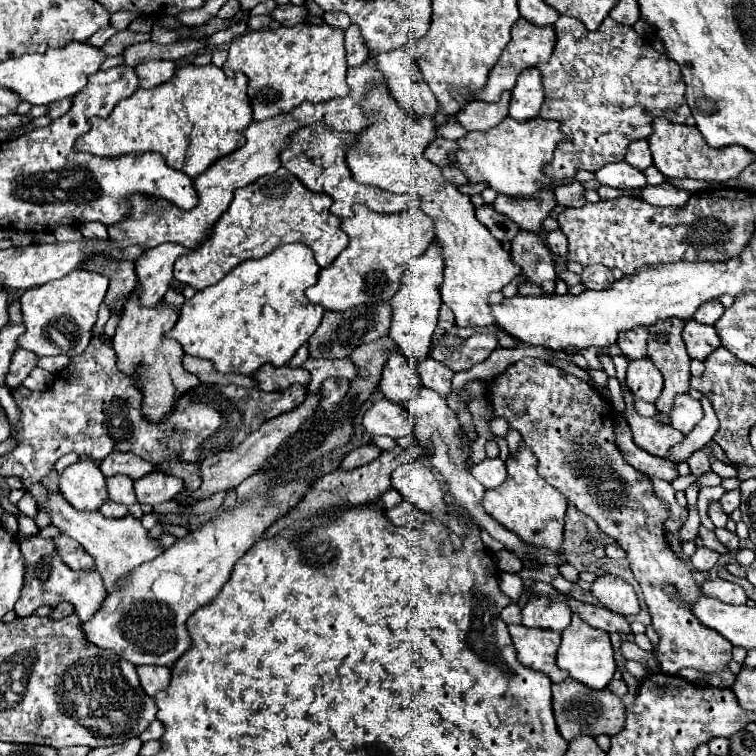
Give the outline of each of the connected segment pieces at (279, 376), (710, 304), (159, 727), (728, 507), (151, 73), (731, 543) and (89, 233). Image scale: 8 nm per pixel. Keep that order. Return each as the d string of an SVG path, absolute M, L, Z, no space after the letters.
M262 365L258 369L258 373L254 375L254 379L258 381L258 387L264 389L264 391L280 391L280 389L288 389L290 385L298 383L298 385L304 385L308 387L310 383L310 377L308 377L308 371L304 367L298 367L298 369L292 369L288 365L284 367L274 367L274 365Z
M718 299L706 301L704 305L700 305L700 309L694 313L694 319L700 323L716 323L716 319L720 319L720 315L724 313L724 307Z
M154 719L150 723L150 727L144 733L140 733L140 739L142 741L150 741L150 739L160 739L162 735L164 735L164 723L158 721L158 719Z
M734 489L734 491L726 491L720 499L724 511L730 515L738 505L740 505L740 489Z
M152 59L146 61L142 65L136 67L138 79L140 79L140 87L150 89L156 85L162 85L166 81L170 81L176 73L176 61L162 61L162 59Z
M716 529L714 533L716 533L716 537L720 539L720 543L722 543L724 547L728 547L730 551L736 551L736 549L740 547L740 537L738 537L736 533L732 533L732 531L728 531L728 529Z
M100 222L83 223L80 225L79 229L84 237L97 239L108 238L107 227Z

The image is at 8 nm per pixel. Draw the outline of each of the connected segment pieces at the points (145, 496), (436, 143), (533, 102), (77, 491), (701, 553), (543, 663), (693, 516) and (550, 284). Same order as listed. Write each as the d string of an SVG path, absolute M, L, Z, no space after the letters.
M148 473L146 477L134 481L134 489L138 495L138 503L156 505L162 501L170 501L184 489L184 481L166 473Z
M436 137L428 149L424 151L424 155L438 167L444 167L444 165L450 165L450 155L454 153L456 149L456 141L450 141L450 139L444 139L444 137Z
M536 67L524 69L520 73L516 87L512 89L512 99L510 99L510 117L516 121L530 121L538 117L538 111L544 101L544 91L542 91L542 79Z
M90 459L70 465L60 475L60 493L78 511L98 511L108 501L106 491L106 477Z
M698 547L696 549L696 553L690 557L690 561L692 561L692 565L698 569L698 571L710 571L712 567L716 567L718 565L718 559L720 559L720 555L716 553L716 551L712 551L712 549L708 549L708 547Z
M524 625L508 627L512 643L518 653L518 661L524 667L540 671L552 679L552 683L560 683L568 677L568 671L558 669L556 651L560 647L560 633L546 629L528 629Z
M688 505L687 507L689 513L688 519L678 533L678 539L681 542L694 540L698 535L698 529L700 526L700 517L696 506Z
M520 231L512 239L510 249L512 261L522 267L522 275L526 281L540 285L546 293L554 293L554 261L550 249L544 245L542 237L532 231Z

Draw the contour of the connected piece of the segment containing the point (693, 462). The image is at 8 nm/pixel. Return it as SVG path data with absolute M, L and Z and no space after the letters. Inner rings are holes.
M703 449L696 451L695 454L691 456L694 458L690 460L688 459L688 464L690 466L691 473L696 476L703 475L706 472L709 472L711 470L710 461L708 459L708 456L706 456L706 458L703 458L705 457L704 454L701 454L701 455L698 454L698 453L704 453L703 451L704 451ZM704 459L706 459L706 462L704 462ZM696 473L699 473L699 474L696 474Z

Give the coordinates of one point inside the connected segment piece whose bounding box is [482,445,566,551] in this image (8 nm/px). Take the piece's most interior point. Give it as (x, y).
(526, 505)

